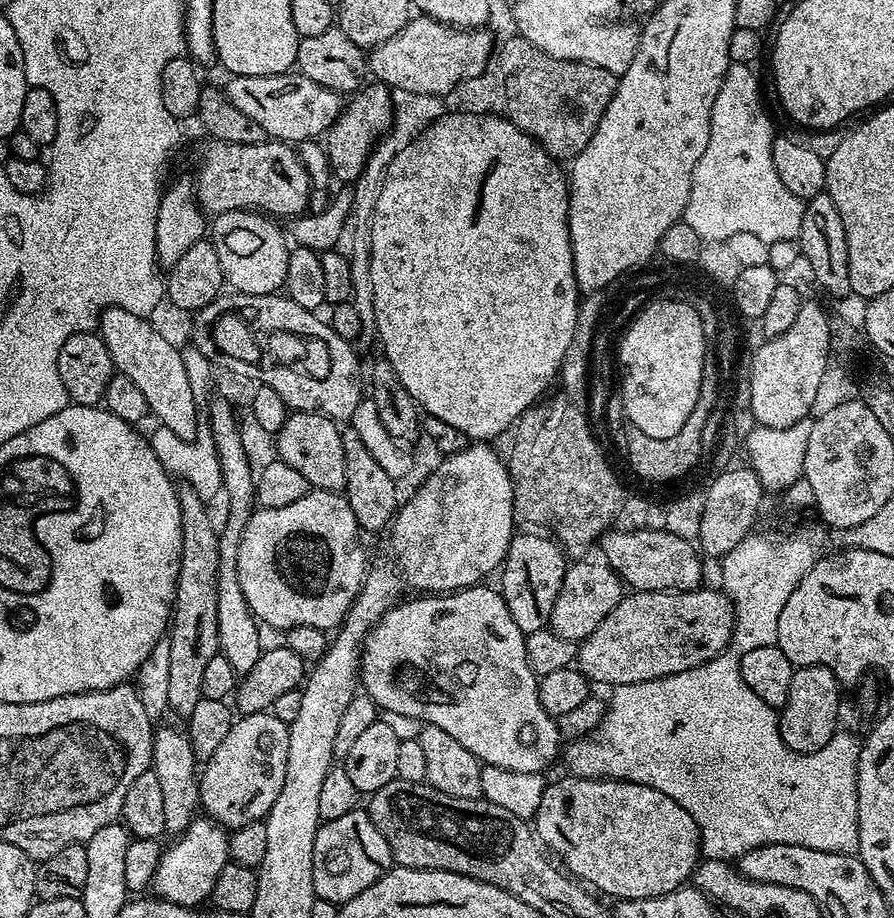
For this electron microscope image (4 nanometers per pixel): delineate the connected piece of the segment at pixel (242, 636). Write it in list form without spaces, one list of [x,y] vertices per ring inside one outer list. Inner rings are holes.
[[[216,398],[211,401],[212,413],[207,413],[206,427],[212,431],[214,446],[218,454],[218,462],[222,470],[222,496],[228,499],[228,513],[224,516],[224,528],[219,529],[218,554],[218,638],[220,639],[219,655],[230,661],[237,674],[249,672],[258,662],[262,651],[260,645],[261,625],[246,602],[246,594],[242,594],[242,586],[238,582],[238,546],[242,546],[242,534],[246,530],[246,522],[250,522],[256,508],[256,477],[250,461],[247,460],[245,447],[242,446],[242,434],[239,432],[237,417],[232,417],[233,405],[229,401]]]

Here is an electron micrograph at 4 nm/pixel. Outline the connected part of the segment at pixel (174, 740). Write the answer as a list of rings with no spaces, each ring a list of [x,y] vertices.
[[[168,724],[165,728],[155,729],[152,737],[151,771],[158,774],[158,783],[162,786],[162,822],[165,833],[172,838],[181,836],[192,825],[200,808],[198,761],[194,746],[190,746],[190,738],[183,727],[175,728]]]

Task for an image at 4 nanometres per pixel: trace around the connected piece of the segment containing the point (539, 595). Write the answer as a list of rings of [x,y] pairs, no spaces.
[[[517,531],[513,535],[498,572],[498,591],[510,610],[510,618],[514,618],[514,623],[518,625],[518,630],[527,634],[548,627],[550,610],[554,610],[558,590],[562,590],[566,553],[551,535],[539,536],[539,531],[526,531],[530,532]]]

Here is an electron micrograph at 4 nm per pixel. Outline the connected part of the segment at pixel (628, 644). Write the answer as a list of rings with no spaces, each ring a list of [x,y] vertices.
[[[701,586],[689,592],[632,592],[602,618],[598,630],[579,641],[575,667],[593,685],[657,680],[702,666],[732,643],[736,614],[723,591]]]

